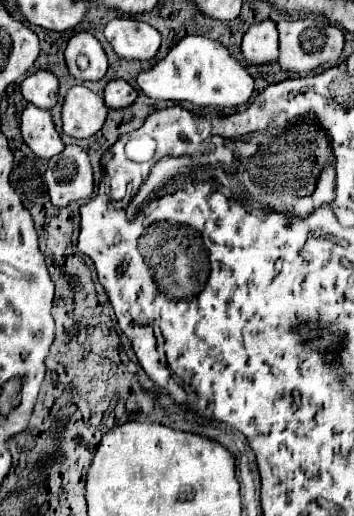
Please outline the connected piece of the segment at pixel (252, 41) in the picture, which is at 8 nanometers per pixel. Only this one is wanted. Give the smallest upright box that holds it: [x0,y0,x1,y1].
[242,20,278,64]

